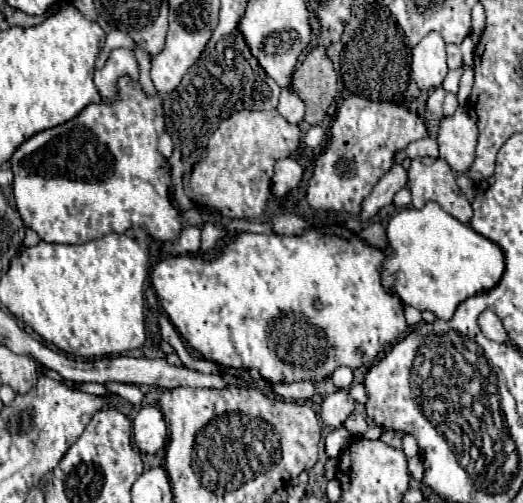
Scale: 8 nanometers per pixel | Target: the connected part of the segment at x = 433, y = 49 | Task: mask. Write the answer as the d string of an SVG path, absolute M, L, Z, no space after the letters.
M430 31L414 49L412 49L412 79L420 89L440 87L446 79L446 51L444 41L438 33Z

